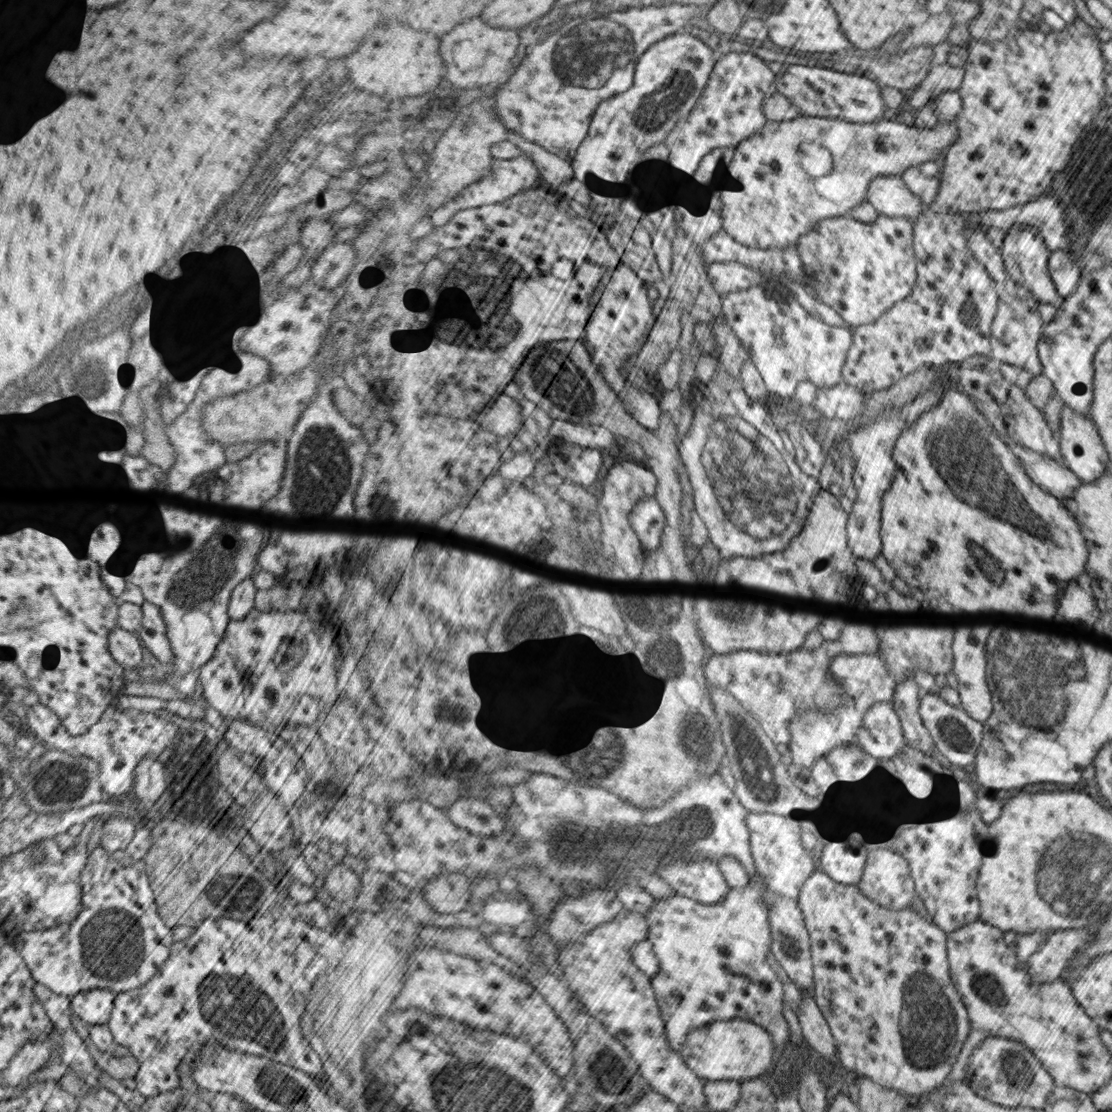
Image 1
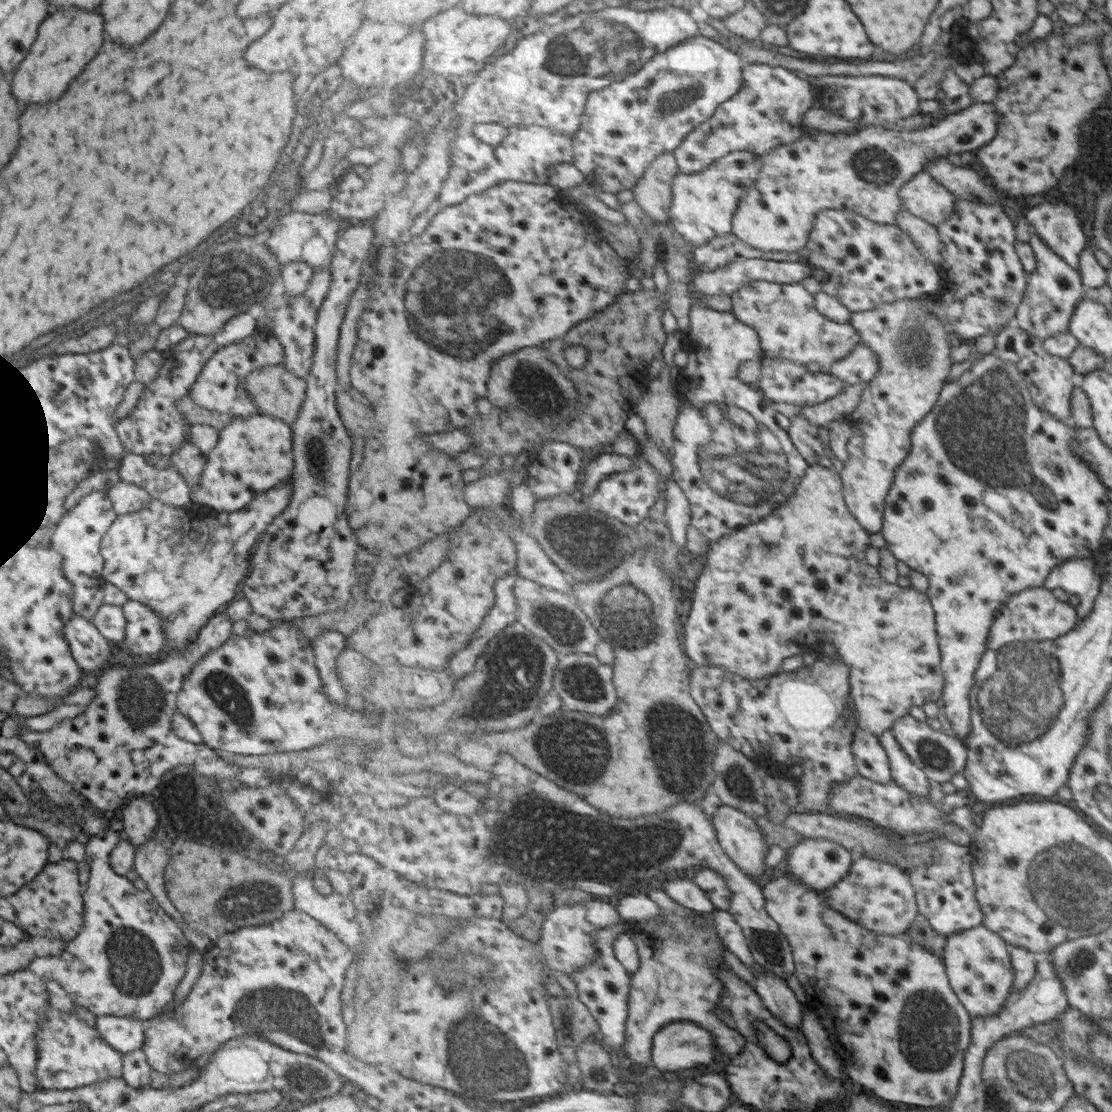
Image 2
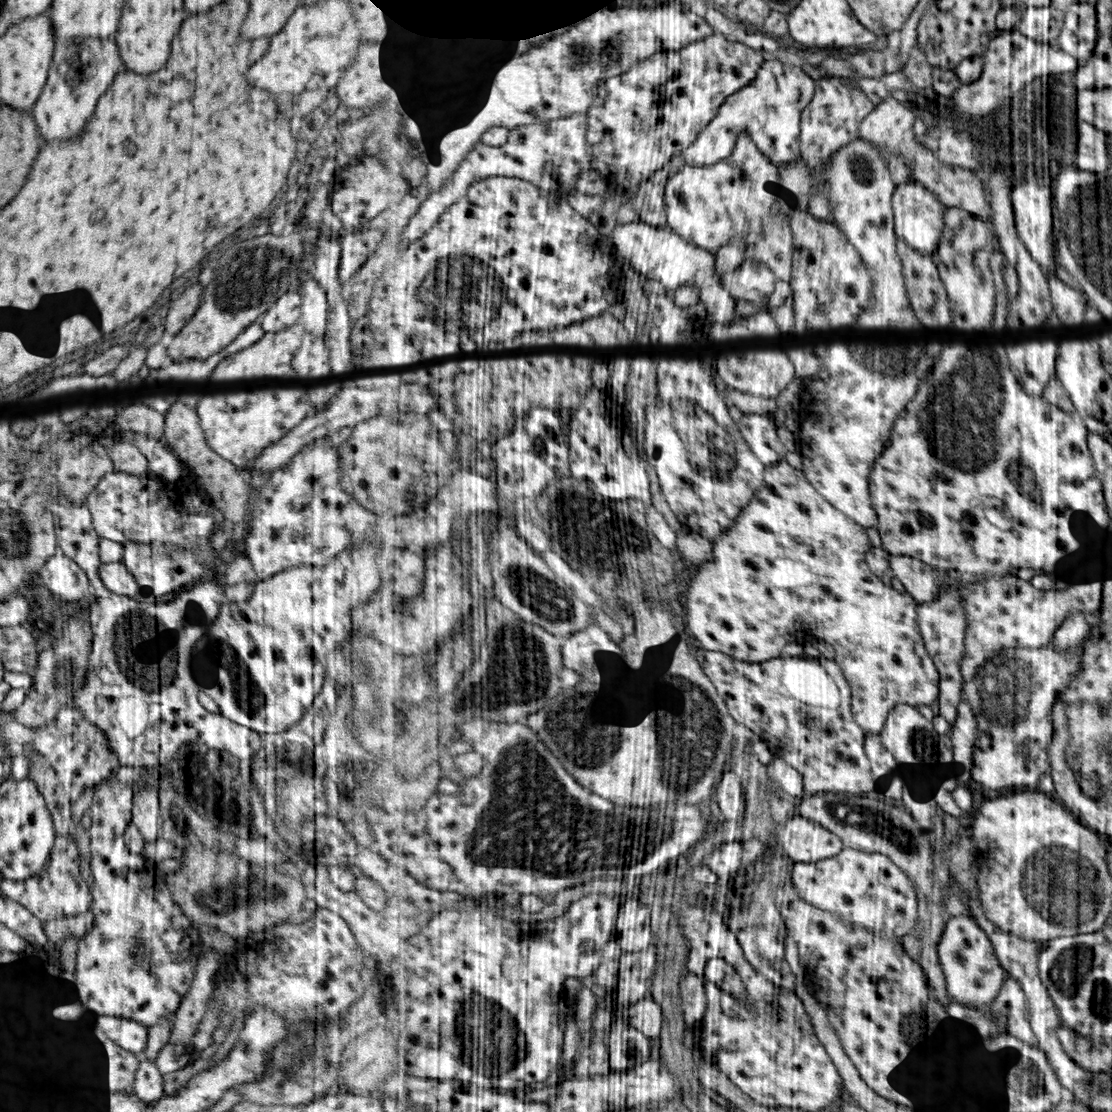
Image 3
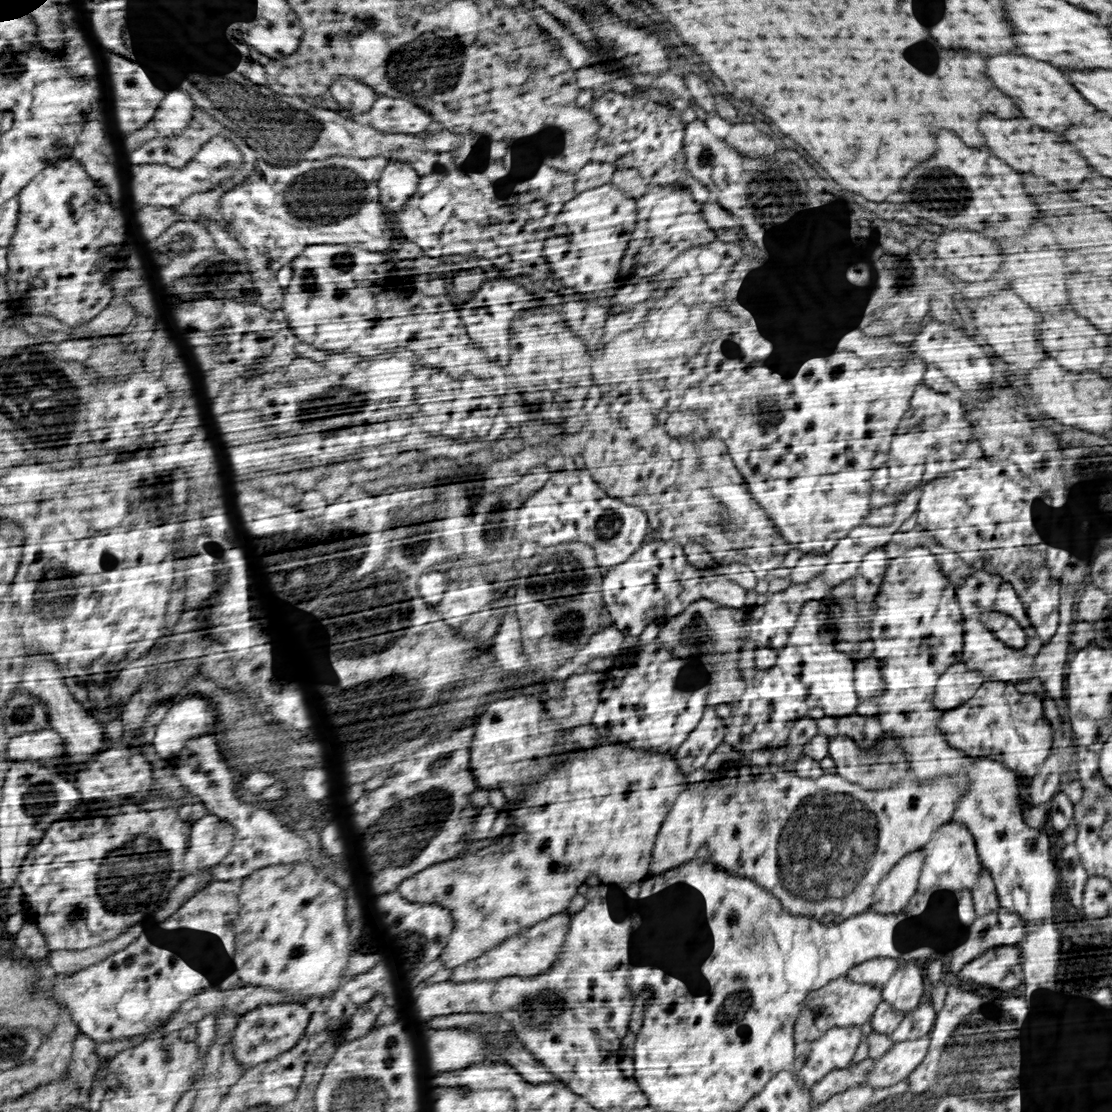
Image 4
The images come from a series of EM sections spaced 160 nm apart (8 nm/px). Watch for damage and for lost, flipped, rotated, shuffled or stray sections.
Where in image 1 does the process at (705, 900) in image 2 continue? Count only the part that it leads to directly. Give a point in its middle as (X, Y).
(703, 881)

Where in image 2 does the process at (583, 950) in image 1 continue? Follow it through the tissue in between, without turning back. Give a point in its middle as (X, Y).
(604, 987)

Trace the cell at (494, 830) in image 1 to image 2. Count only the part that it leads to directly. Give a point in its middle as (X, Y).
(454, 800)

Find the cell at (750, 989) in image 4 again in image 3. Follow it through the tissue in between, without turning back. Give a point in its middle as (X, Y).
(976, 432)

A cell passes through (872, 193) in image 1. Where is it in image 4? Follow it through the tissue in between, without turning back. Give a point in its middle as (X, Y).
(950, 859)

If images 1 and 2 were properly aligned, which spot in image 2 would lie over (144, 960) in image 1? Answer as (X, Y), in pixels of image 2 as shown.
(164, 975)

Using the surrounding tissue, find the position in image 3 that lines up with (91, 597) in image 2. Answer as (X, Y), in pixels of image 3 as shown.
(83, 546)

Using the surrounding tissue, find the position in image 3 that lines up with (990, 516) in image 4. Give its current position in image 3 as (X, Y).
(651, 107)

